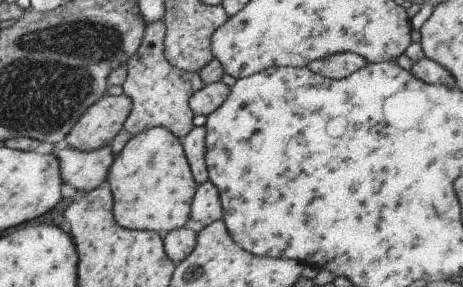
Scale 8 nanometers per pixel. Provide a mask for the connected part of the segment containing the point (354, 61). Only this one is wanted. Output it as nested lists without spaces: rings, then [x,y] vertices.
[[[338,53],[327,56],[315,61],[310,61],[305,66],[310,73],[316,73],[319,77],[338,80],[354,73],[358,69],[362,69],[366,65],[360,55],[356,53]]]

